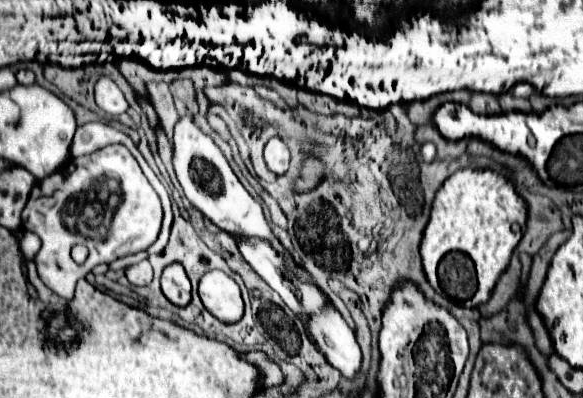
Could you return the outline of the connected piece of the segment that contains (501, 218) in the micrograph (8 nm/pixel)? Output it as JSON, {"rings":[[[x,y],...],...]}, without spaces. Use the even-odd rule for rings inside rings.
{"rings":[[[459,169],[457,173],[453,173],[437,191],[431,219],[421,241],[421,257],[429,283],[439,291],[439,261],[449,251],[463,251],[473,259],[479,281],[475,295],[467,299],[467,307],[479,307],[481,303],[485,303],[499,275],[509,265],[517,243],[521,241],[521,235],[515,235],[511,231],[513,223],[527,223],[527,201],[515,191],[515,185],[507,175],[495,173],[491,169]]]}

